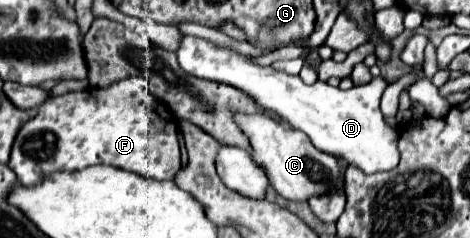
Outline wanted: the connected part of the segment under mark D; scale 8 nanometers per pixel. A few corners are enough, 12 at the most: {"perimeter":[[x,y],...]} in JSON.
{"perimeter":[[183,36],[187,74],[231,84],[363,174],[399,164],[381,76],[349,90]]}

